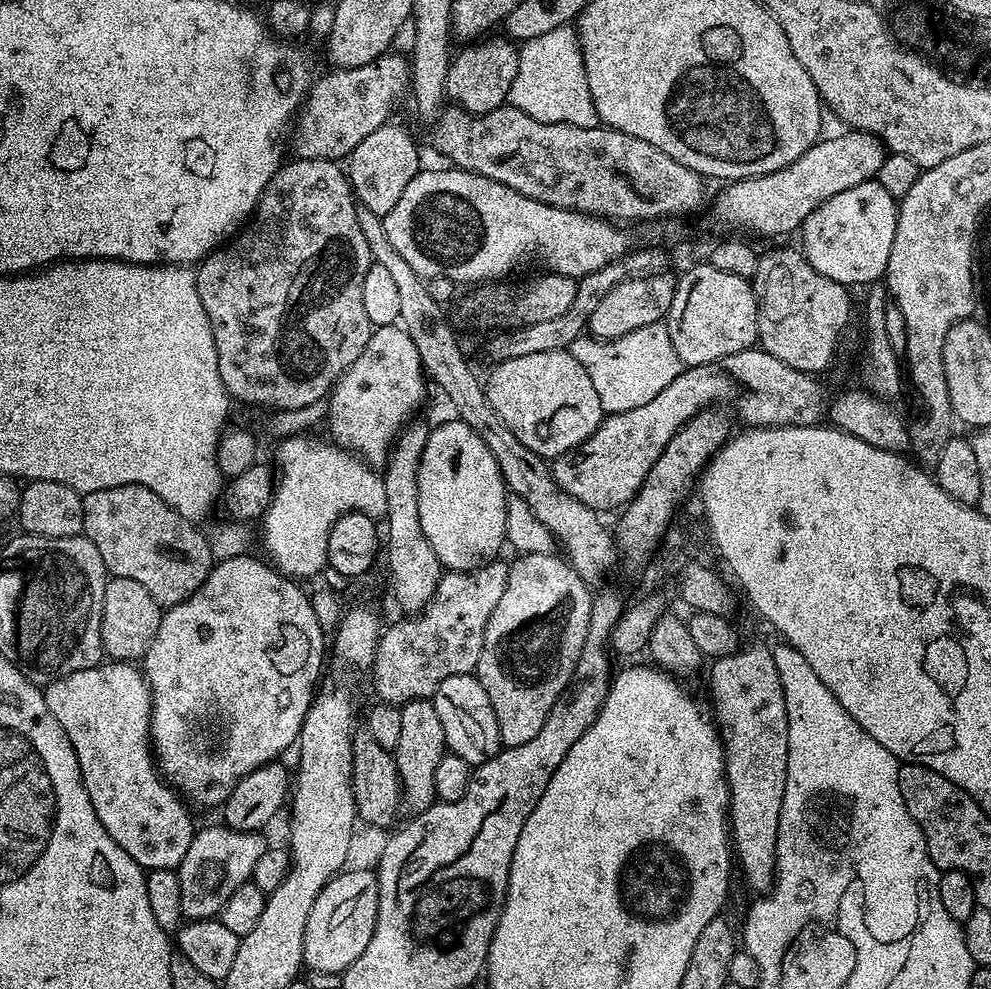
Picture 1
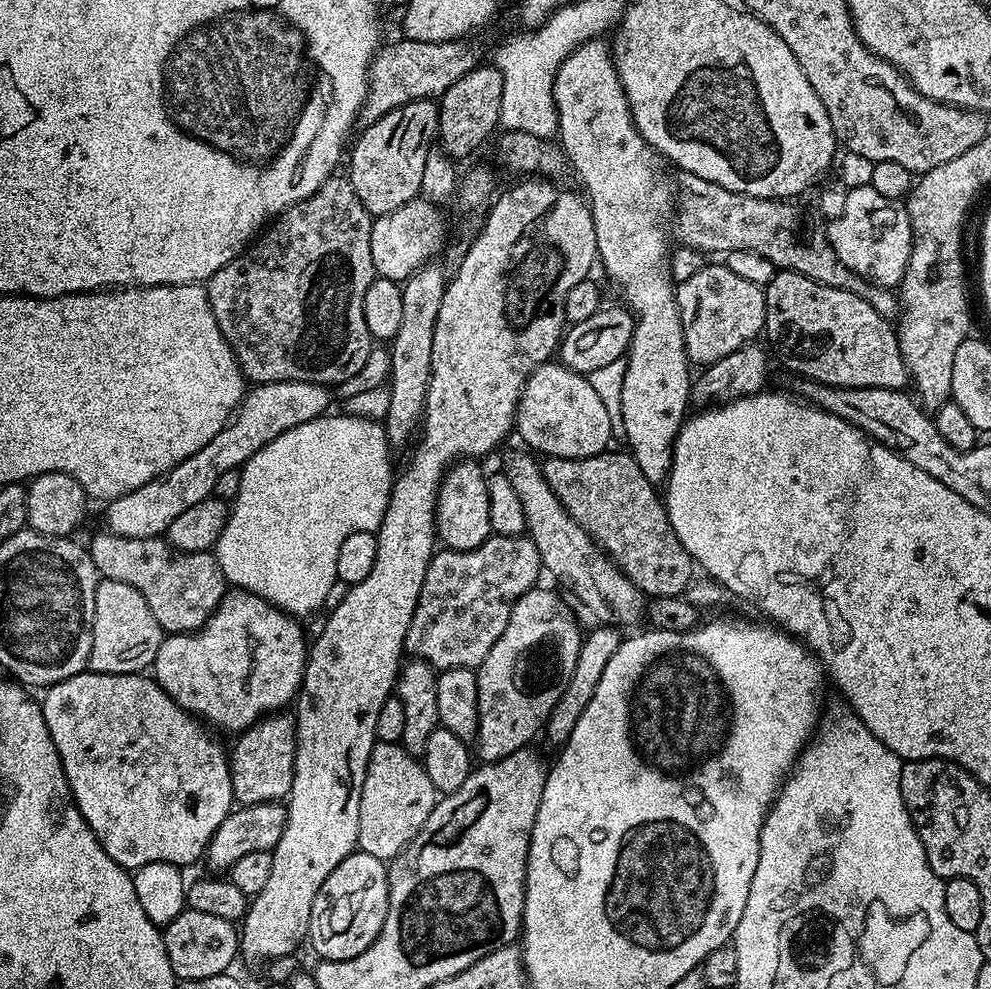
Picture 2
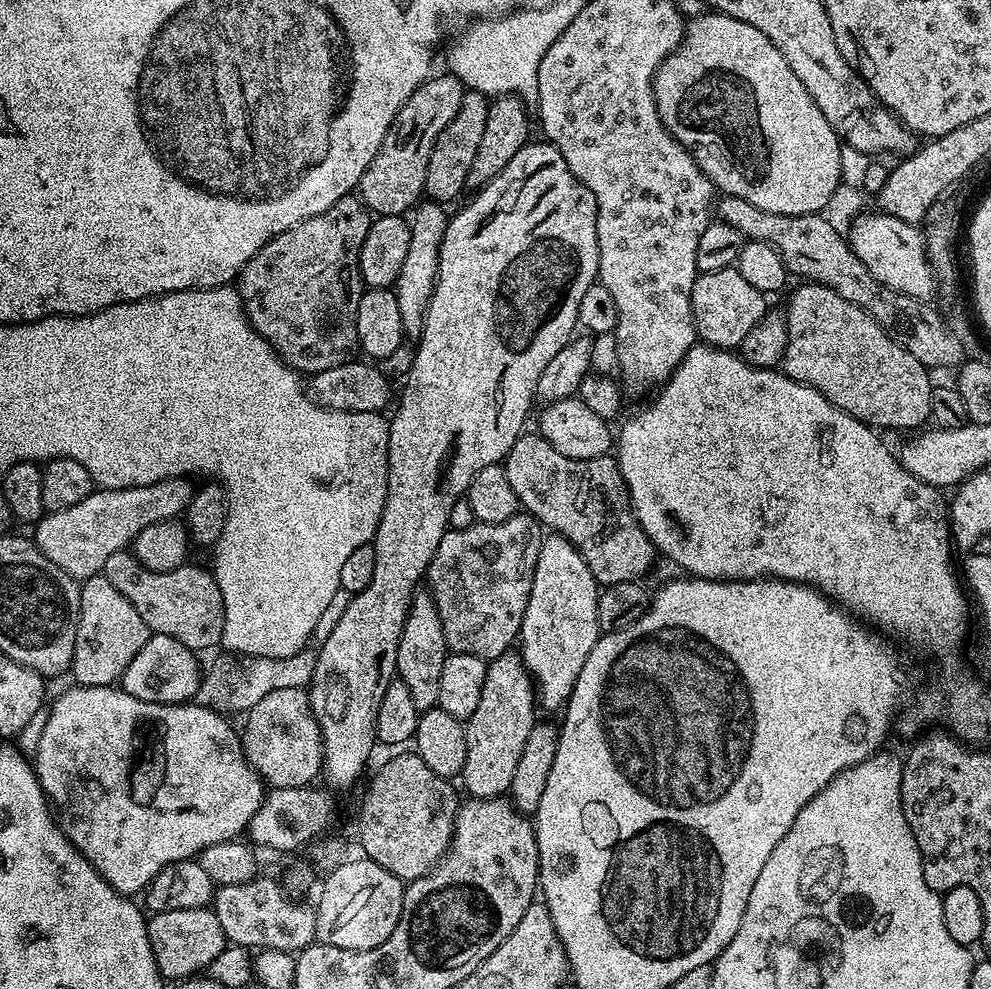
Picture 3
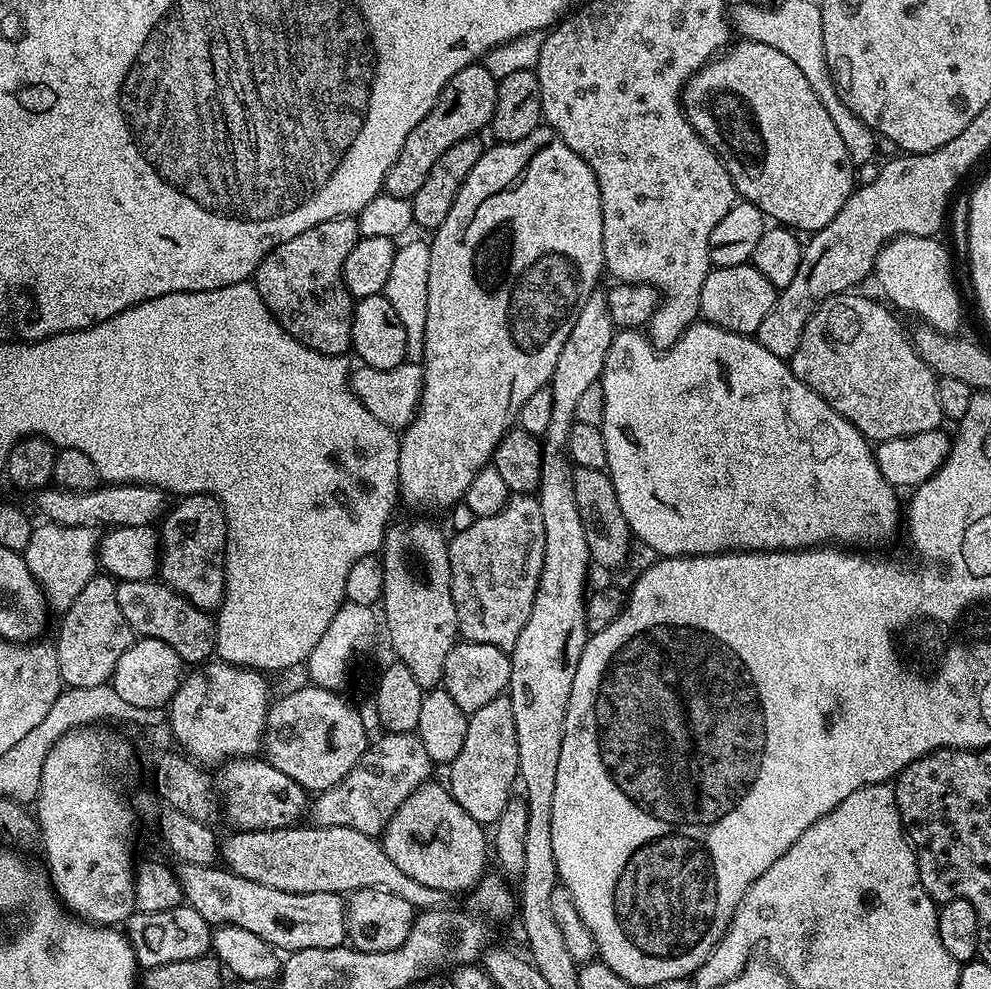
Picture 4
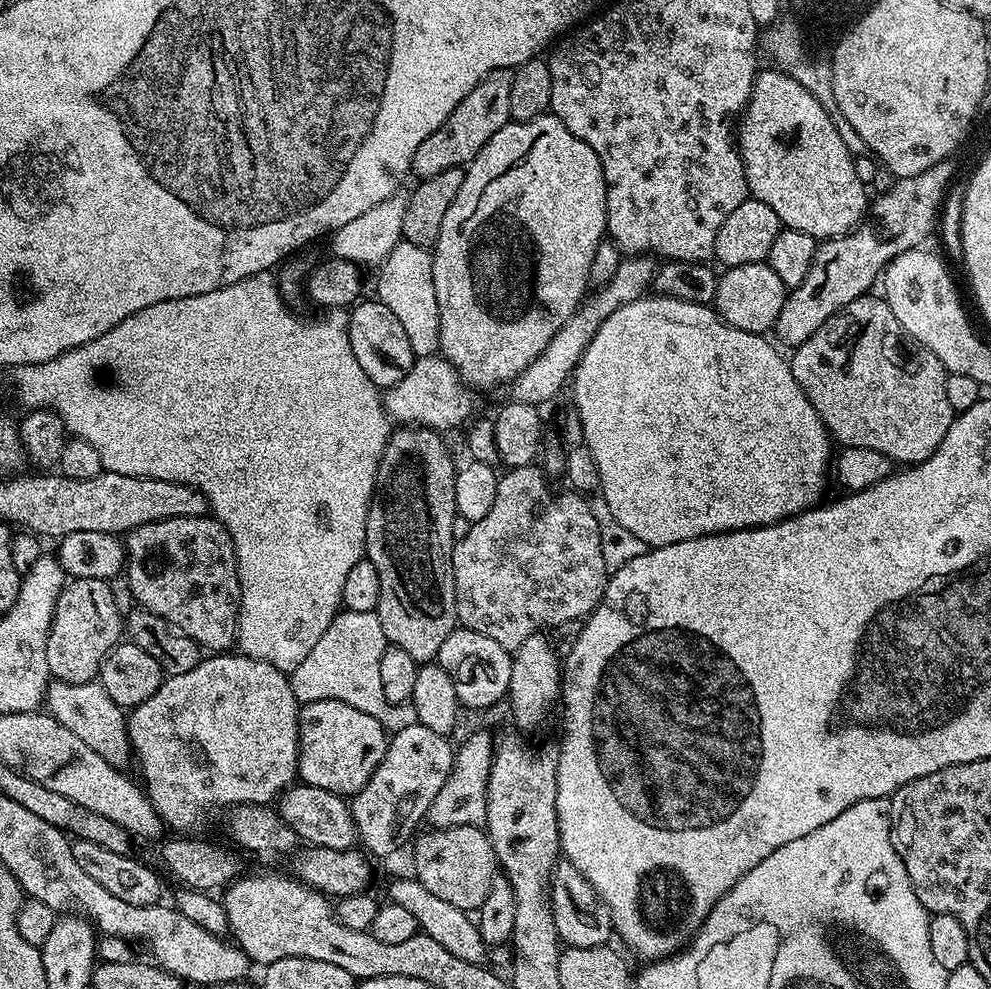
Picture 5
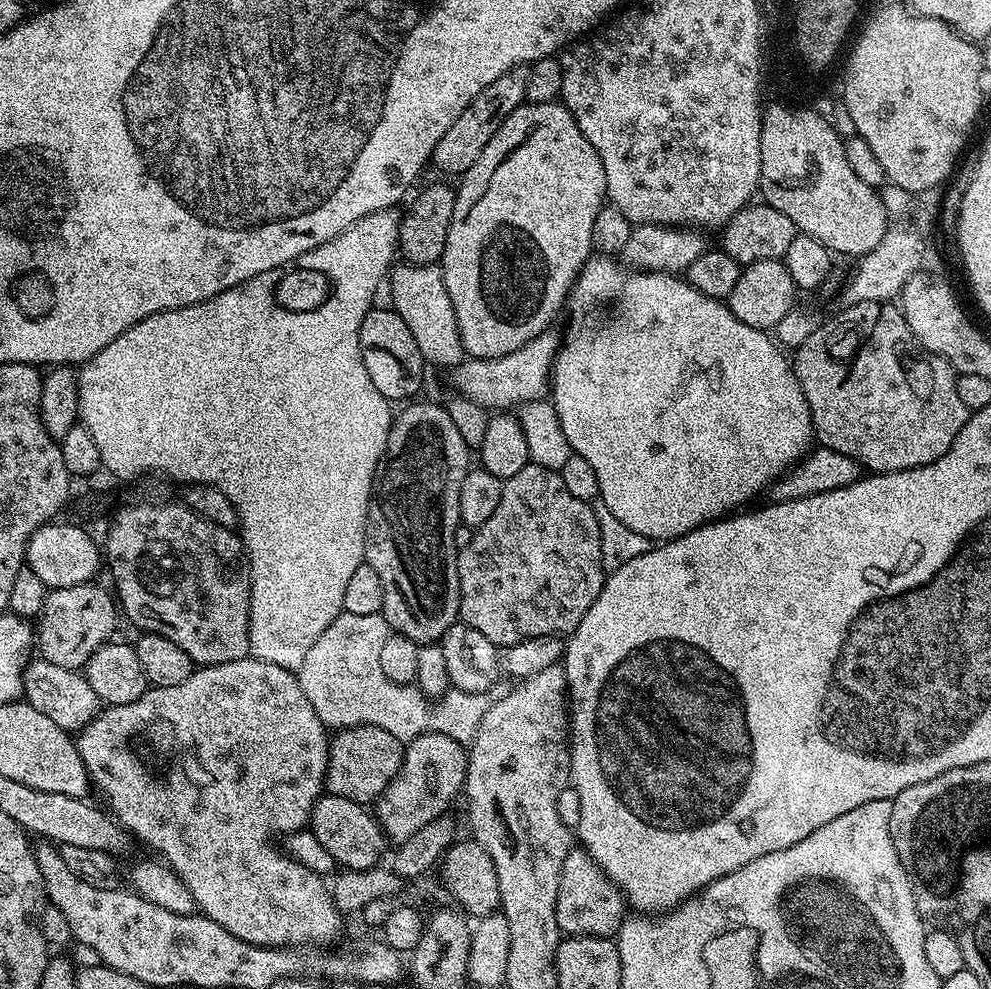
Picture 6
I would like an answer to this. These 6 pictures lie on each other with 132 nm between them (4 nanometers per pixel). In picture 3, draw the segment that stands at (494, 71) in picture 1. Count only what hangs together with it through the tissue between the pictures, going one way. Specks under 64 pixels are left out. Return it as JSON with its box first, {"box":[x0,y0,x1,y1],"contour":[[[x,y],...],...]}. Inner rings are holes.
{"box":[424,91,489,206],"contour":[[[465,91],[458,114],[450,118],[450,126],[446,126],[442,134],[438,134],[430,150],[430,162],[426,162],[426,182],[424,183],[424,196],[427,199],[448,206],[460,191],[465,191],[469,187],[466,174],[470,174],[470,166],[474,166],[474,157],[478,155],[478,145],[482,143],[489,103],[489,97],[484,93]]]}

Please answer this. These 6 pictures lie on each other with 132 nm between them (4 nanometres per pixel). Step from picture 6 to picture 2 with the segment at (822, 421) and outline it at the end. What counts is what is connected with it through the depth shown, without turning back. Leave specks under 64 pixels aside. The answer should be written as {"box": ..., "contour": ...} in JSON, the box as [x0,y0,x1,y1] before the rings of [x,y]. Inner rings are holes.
{"box":[763,270,909,390],"contour":[[[780,270],[777,271],[776,276],[768,284],[768,287],[764,289],[764,305],[766,306],[766,314],[764,315],[763,335],[765,337],[768,336],[769,341],[767,340],[767,343],[771,345],[774,352],[774,347],[776,347],[776,352],[780,355],[781,362],[790,371],[797,372],[797,377],[813,380],[815,384],[824,384],[835,388],[899,388],[904,390],[909,387],[908,367],[900,356],[900,338],[897,329],[889,321],[884,320],[882,314],[878,314],[878,310],[874,310],[874,306],[870,306],[870,302],[858,298],[858,294],[850,294],[846,290],[838,290],[834,286],[822,286],[797,272]]]}

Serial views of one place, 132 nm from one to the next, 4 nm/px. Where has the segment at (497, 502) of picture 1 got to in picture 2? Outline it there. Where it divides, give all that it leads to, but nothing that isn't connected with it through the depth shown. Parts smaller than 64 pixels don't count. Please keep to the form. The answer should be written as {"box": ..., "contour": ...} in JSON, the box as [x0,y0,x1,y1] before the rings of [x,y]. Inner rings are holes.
{"box":[436,458,493,552],"contour":[[[465,458],[453,464],[444,473],[440,493],[436,499],[436,530],[439,539],[445,549],[454,552],[474,550],[493,535],[486,472],[476,464],[479,463],[472,458]]]}

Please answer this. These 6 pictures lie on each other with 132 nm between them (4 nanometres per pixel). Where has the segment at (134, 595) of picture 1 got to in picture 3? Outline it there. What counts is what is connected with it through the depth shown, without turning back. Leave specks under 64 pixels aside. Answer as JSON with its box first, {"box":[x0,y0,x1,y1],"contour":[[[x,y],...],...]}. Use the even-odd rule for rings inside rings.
{"box":[70,575,148,686],"contour":[[[104,575],[89,576],[79,588],[80,597],[74,600],[74,656],[70,676],[80,686],[115,685],[123,677],[126,666],[134,662],[134,654],[146,646],[148,627],[138,610],[130,606],[130,598],[122,598]]]}

